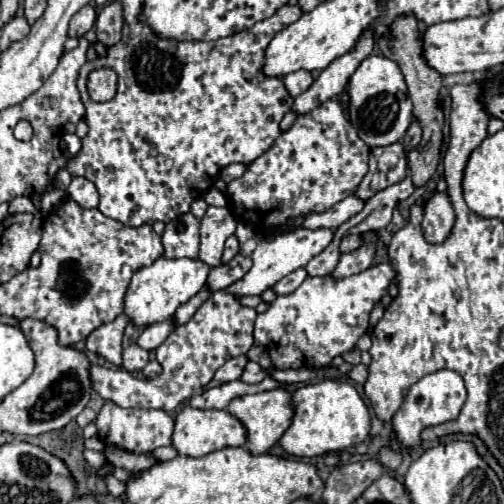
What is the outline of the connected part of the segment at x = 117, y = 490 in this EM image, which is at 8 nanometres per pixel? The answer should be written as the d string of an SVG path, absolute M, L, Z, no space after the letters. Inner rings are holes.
M110 473L106 475L106 485L108 485L108 491L110 491L112 497L120 497L120 495L124 493L124 487L126 487L122 481L118 481L118 479L116 479L114 475L110 475Z

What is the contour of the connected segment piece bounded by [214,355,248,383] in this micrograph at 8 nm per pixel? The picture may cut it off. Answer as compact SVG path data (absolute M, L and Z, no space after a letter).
M244 355L234 357L234 359L228 359L228 361L214 373L214 379L220 381L220 383L228 383L228 381L240 379L240 375L242 375L246 363L248 363L248 359L246 359Z

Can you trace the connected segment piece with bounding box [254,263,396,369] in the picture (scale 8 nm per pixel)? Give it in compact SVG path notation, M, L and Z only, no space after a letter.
M382 263L344 279L334 279L332 275L306 277L296 291L278 295L270 303L268 311L256 317L254 345L260 345L268 351L276 369L300 369L302 359L310 369L326 367L336 355L350 351L366 333L370 311L374 303L388 293L394 275L396 273L392 271L392 265Z

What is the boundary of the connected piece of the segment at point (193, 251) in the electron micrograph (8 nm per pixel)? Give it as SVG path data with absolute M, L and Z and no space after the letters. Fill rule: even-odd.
M184 213L172 221L166 223L166 229L162 233L162 245L164 245L164 257L166 259L198 259L198 245L200 245L200 219L196 219L192 213Z

